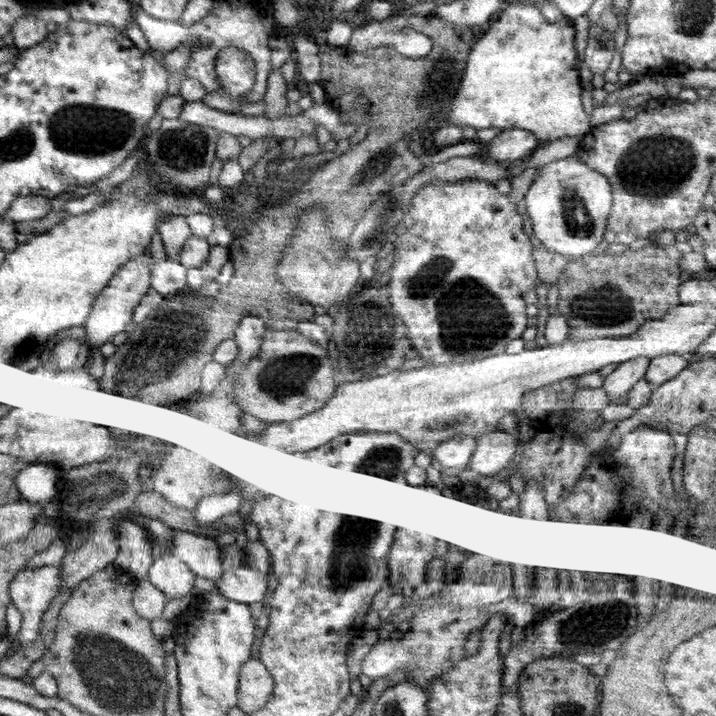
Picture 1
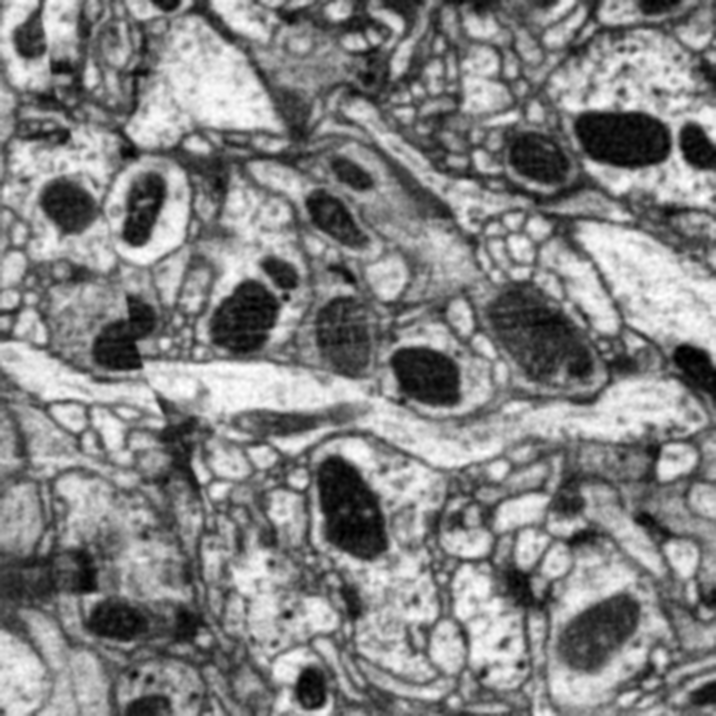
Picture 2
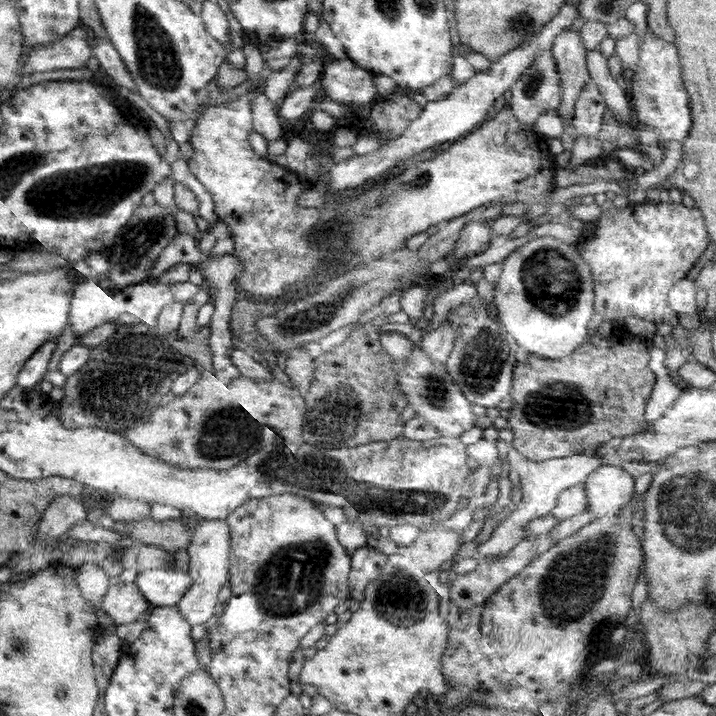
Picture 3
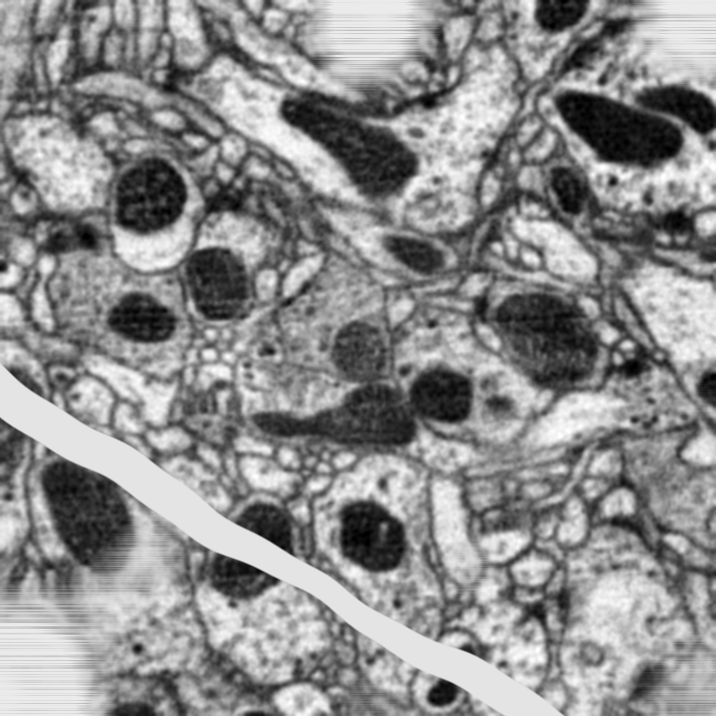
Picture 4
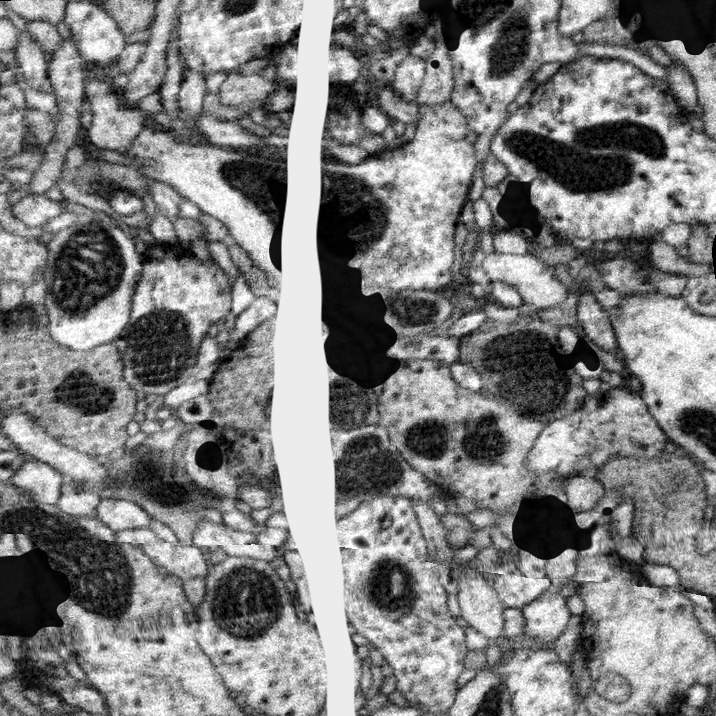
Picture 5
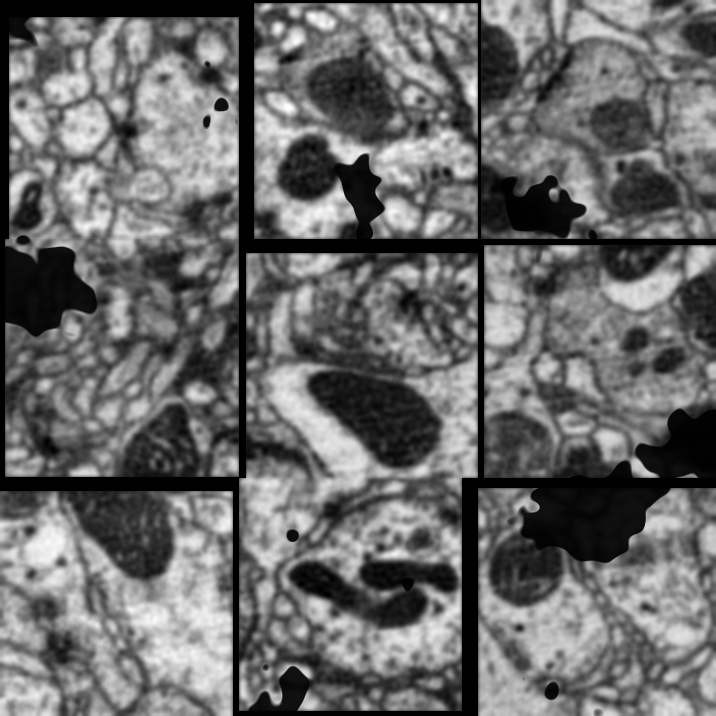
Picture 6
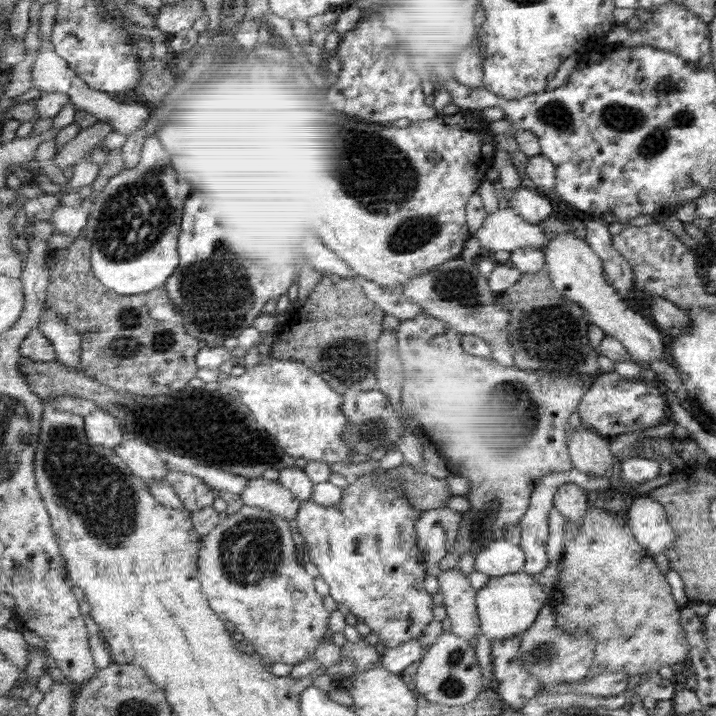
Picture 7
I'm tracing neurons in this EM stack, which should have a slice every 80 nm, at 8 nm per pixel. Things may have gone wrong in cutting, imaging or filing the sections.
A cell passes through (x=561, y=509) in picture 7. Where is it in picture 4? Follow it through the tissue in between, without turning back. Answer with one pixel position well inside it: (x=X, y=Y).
(x=571, y=533)

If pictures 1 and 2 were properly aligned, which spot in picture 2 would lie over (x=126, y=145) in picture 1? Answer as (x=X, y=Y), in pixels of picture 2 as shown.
(x=589, y=152)

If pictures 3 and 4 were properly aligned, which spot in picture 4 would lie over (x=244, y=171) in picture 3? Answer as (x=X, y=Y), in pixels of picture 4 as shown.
(x=469, y=102)

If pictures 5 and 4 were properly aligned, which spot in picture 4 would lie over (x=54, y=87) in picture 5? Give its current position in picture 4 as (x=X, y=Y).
(x=141, y=14)

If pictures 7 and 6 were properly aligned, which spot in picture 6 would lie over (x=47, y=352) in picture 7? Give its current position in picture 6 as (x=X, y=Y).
(x=557, y=375)

